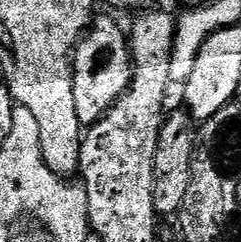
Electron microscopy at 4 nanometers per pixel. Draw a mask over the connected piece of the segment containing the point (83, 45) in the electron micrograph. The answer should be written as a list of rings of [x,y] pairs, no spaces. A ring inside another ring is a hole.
[[[95,16],[73,51],[72,64],[76,115],[83,127],[89,127],[97,123],[130,88],[134,66],[130,56],[127,30],[125,28],[122,30],[110,17]]]

